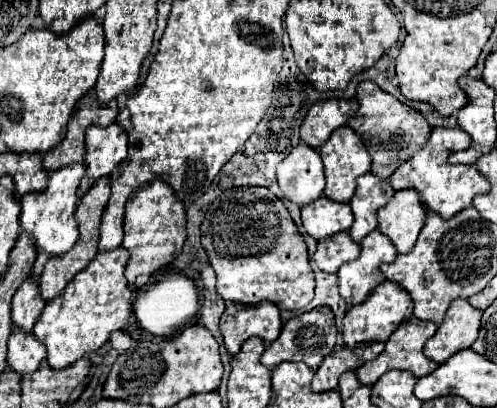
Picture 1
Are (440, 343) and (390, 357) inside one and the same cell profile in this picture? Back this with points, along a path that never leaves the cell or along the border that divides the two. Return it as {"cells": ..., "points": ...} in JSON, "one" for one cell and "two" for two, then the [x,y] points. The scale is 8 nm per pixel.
{"cells":"two","points":[[438,327],[436,334],[428,342],[425,342],[424,353],[427,358],[439,364]]}

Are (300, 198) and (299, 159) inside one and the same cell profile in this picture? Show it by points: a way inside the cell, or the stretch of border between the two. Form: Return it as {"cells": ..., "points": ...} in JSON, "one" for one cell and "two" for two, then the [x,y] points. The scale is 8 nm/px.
{"cells":"one","points":[[300,179]]}

